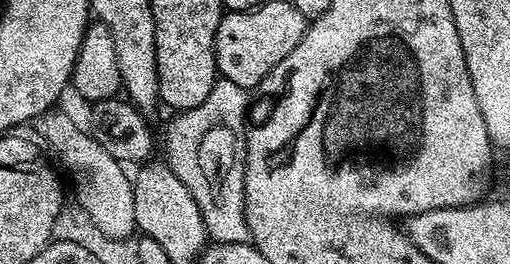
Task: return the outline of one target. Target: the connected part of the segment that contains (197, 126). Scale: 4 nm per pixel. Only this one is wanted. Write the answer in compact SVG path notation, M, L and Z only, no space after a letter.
M216 80L211 99L209 102L209 111L183 111L180 112L172 122L166 126L166 130L171 133L171 145L165 150L166 164L171 166L171 170L175 173L175 181L180 185L184 185L189 189L189 195L193 195L193 199L197 203L197 207L203 212L203 222L207 228L207 236L212 242L221 245L242 245L250 242L251 232L247 226L247 220L241 215L225 215L229 213L229 209L219 207L221 203L217 203L211 195L211 191L207 189L207 183L203 179L203 173L199 169L199 163L195 159L197 153L197 141L201 137L201 133L213 123L213 119L219 121L219 117L227 115L229 111L233 115L246 116L249 108L248 94L241 87L237 87L237 83L232 81Z

